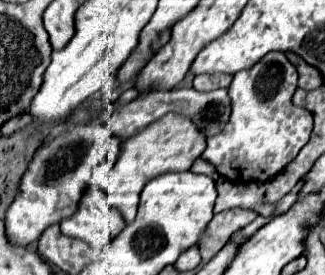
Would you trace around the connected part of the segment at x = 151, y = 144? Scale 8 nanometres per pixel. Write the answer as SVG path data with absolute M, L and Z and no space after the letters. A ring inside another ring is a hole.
M164 114L154 122L154 126L146 126L138 138L128 138L122 146L118 162L112 166L108 176L98 178L102 190L114 208L118 208L126 222L136 218L138 196L144 184L166 172L184 172L190 170L194 160L204 152L206 138L204 134L190 122L190 118L182 118L182 114Z

